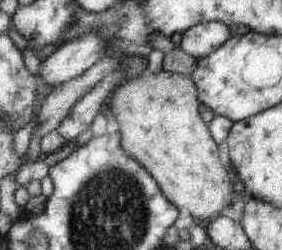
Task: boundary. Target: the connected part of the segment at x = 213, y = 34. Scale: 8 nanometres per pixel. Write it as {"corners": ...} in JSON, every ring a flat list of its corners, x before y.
{"corners":[[202,22,182,34,180,47,198,61,222,47,231,38,231,31,222,22]]}

